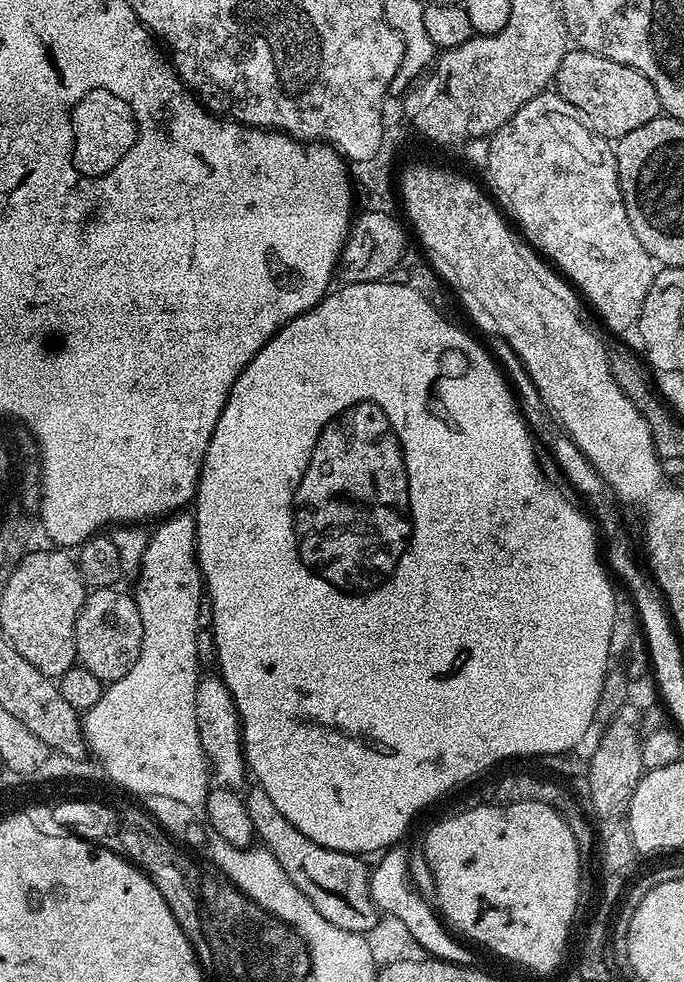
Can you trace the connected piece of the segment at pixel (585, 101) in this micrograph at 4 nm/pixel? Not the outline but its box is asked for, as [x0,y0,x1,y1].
[554,50,662,142]

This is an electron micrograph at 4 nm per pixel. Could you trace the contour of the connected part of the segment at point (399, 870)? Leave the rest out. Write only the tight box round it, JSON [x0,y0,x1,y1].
[369,844,473,965]

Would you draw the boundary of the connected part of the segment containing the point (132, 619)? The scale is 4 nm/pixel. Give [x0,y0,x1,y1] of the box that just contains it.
[75,587,142,684]

